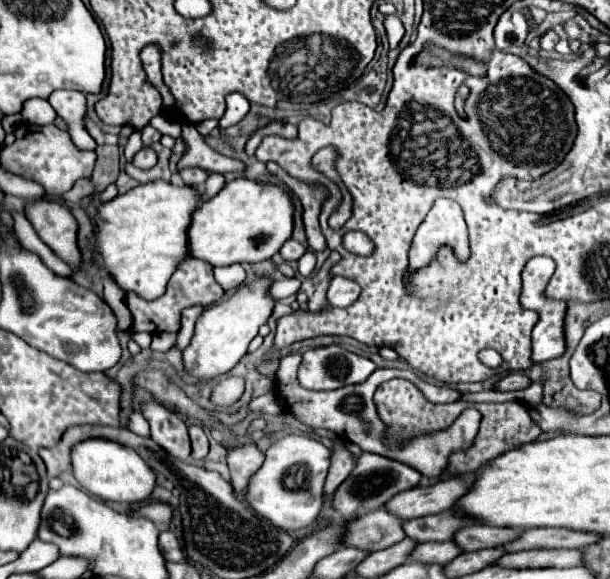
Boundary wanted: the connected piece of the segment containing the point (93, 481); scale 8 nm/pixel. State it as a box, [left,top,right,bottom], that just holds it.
[71,439,155,503]

